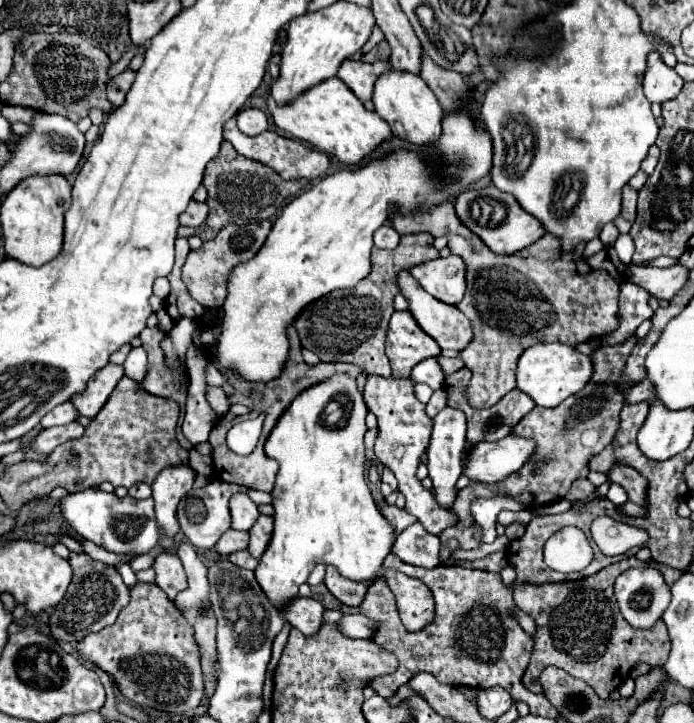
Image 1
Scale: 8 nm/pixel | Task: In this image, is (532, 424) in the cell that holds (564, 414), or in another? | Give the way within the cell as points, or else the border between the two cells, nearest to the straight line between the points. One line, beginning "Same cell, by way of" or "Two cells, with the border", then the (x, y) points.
Same cell, by way of (559, 425), (544, 431)

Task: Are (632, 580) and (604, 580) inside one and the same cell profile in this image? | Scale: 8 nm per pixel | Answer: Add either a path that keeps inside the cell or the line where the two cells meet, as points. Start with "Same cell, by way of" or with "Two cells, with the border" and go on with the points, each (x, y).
Two cells, with the border (647, 563), (645, 566), (632, 568), (615, 579), (613, 587), (615, 599), (617, 599), (622, 616), (627, 620)

